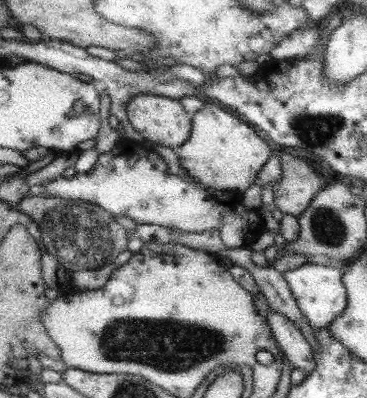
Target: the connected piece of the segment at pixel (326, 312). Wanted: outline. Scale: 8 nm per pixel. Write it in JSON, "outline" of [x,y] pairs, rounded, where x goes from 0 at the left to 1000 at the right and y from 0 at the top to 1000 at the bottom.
{"outline":[[[834,658],[804,678],[771,683],[771,693],[815,766],[815,779],[842,802],[856,827],[894,824],[948,774],[948,731],[937,716],[937,686],[929,676]]]}

